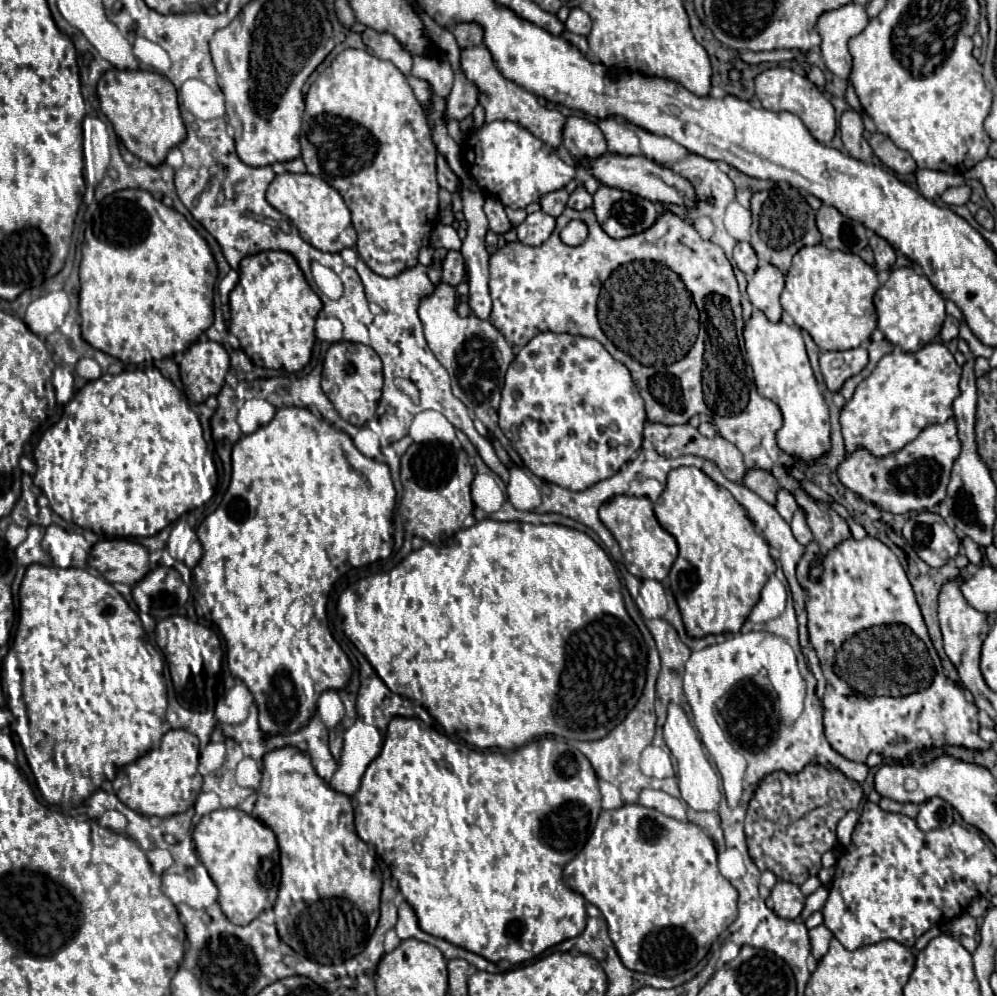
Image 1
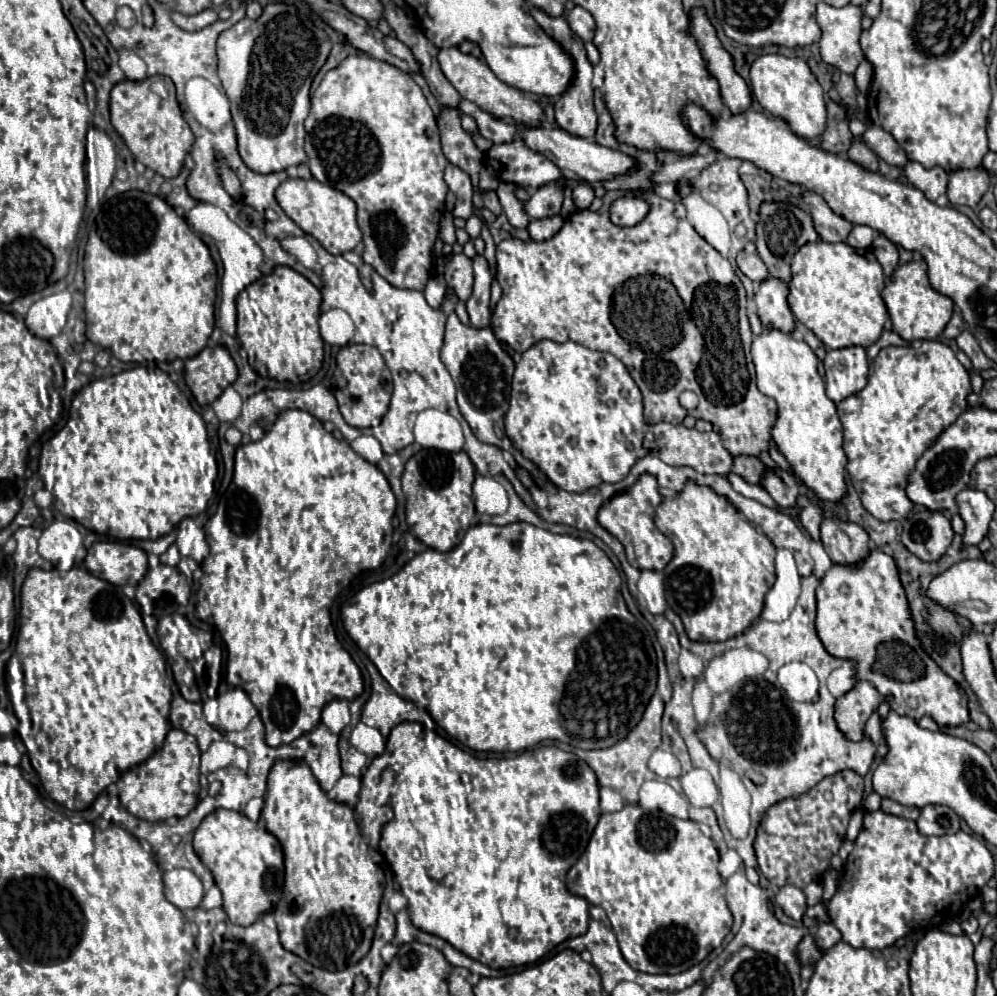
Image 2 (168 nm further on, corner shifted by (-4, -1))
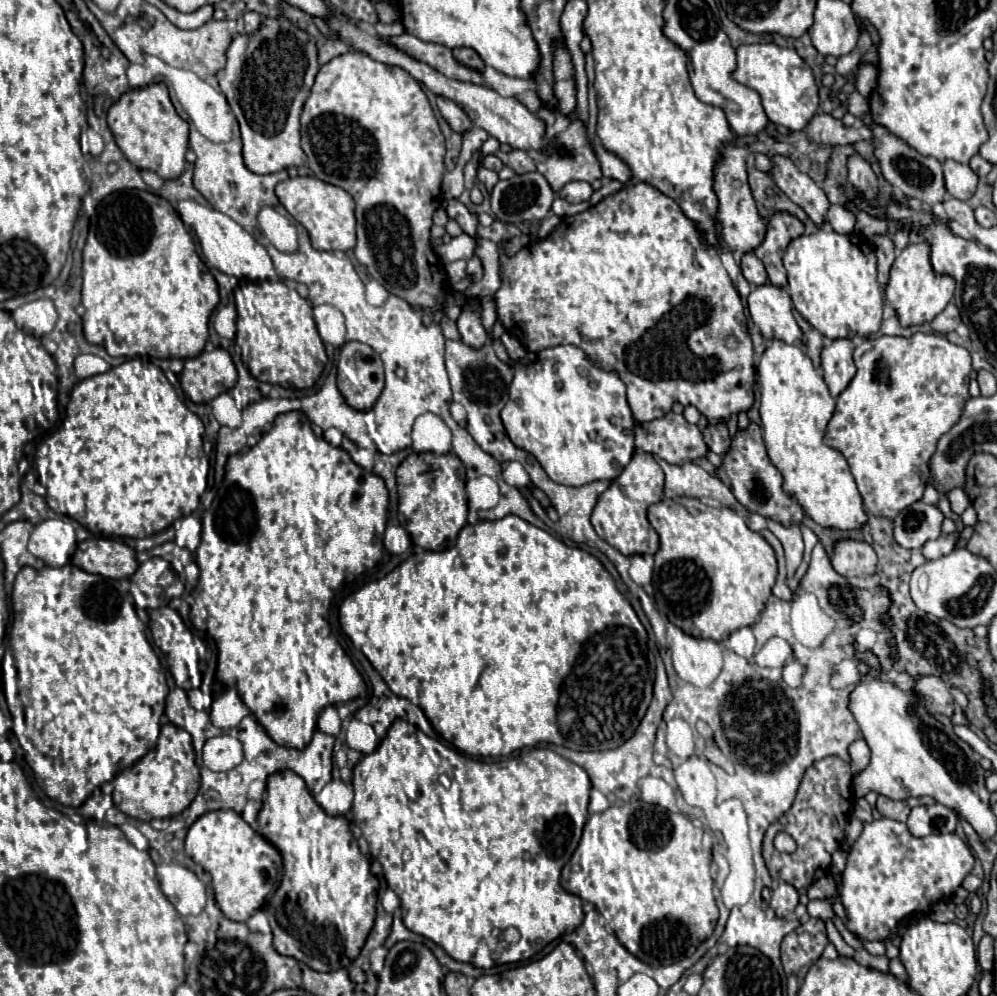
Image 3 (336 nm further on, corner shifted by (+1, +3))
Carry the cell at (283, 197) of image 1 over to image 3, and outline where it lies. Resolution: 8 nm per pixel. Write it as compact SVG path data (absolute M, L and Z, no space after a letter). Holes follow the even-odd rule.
M296 176L276 186L276 196L288 214L298 220L310 234L310 242L316 250L350 250L356 246L356 220L354 200L338 186L326 184L316 176Z

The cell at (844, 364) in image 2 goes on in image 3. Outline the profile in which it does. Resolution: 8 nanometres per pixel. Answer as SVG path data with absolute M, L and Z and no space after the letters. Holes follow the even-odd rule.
M846 338L832 340L832 344L822 350L824 380L830 388L832 398L838 398L838 394L856 376L856 364L852 354L854 354L854 342Z

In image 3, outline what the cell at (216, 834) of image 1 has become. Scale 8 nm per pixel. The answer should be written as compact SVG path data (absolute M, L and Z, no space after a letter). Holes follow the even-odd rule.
M234 810L202 814L188 830L186 854L212 876L216 904L234 922L246 922L264 906L268 894L278 888L280 852Z

